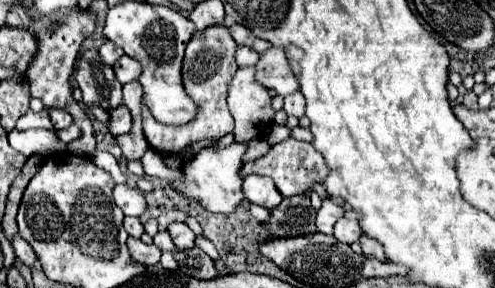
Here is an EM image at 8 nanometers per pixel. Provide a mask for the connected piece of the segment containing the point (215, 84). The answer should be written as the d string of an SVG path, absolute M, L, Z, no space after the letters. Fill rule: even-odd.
M225 25L219 27L209 27L205 31L197 31L187 49L185 49L185 59L183 59L183 87L187 95L197 103L197 115L193 121L187 125L165 125L157 123L149 111L145 111L145 103L141 103L141 115L143 115L143 131L147 137L147 143L151 149L163 157L167 155L177 155L189 145L201 141L201 139L213 139L213 137L223 137L231 133L233 129L233 117L227 109L227 85L237 71L235 65L235 41L229 35L229 29ZM229 45L229 51L227 51Z

